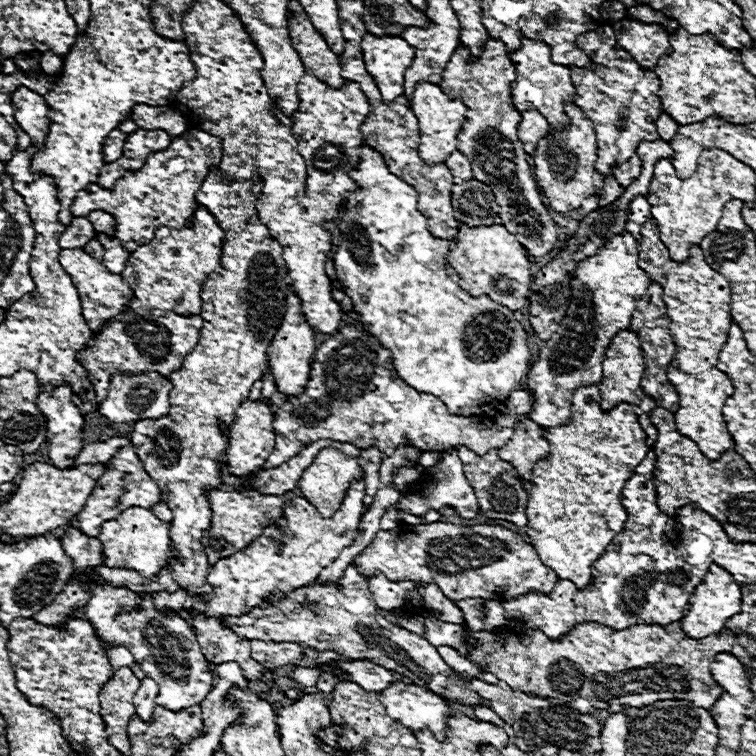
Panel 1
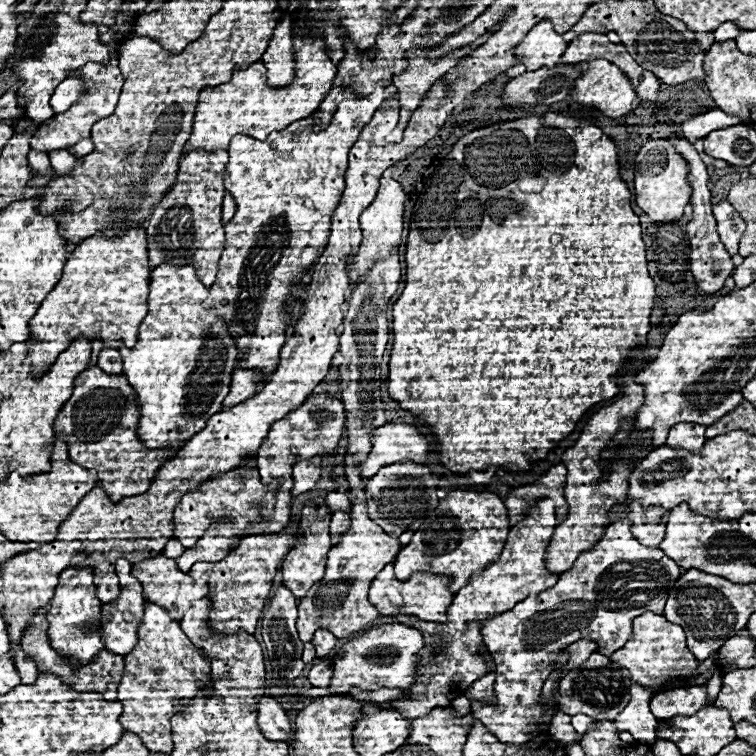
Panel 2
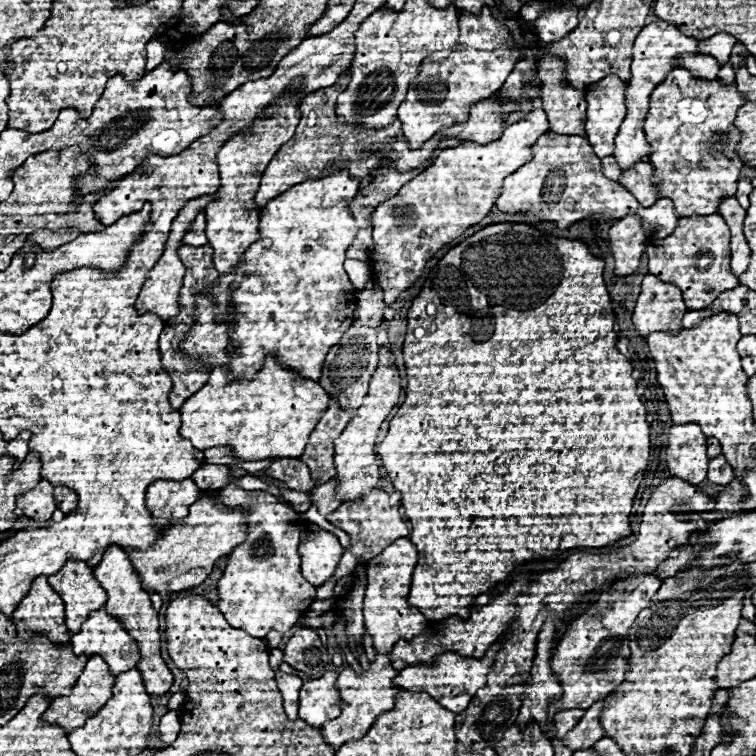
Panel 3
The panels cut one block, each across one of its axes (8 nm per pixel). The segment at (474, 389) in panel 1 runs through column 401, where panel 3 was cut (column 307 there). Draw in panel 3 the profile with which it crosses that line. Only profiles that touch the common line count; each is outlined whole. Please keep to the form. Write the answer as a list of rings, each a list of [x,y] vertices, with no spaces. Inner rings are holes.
[[[328,170],[324,178],[304,180],[272,198],[260,212],[260,238],[246,250],[236,272],[220,276],[212,294],[196,300],[196,322],[180,344],[180,350],[192,358],[200,358],[212,368],[226,364],[232,380],[254,378],[252,374],[262,368],[260,364],[264,364],[264,356],[270,352],[274,352],[284,366],[296,370],[302,378],[318,380],[326,352],[336,346],[352,326],[356,290],[344,272],[344,260],[346,250],[358,232],[356,220],[350,212],[350,202],[356,196],[358,186],[360,180],[352,178],[348,170]],[[230,300],[236,310],[234,330],[228,326],[216,326],[216,318],[220,318],[222,324],[228,322],[226,306]],[[230,340],[236,342],[234,352],[226,352]]]

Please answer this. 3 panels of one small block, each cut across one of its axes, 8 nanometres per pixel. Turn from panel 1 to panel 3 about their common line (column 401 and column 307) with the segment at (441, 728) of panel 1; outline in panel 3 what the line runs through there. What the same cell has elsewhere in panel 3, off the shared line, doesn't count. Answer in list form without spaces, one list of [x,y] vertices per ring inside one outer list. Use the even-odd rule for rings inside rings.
[[[328,670],[324,676],[302,686],[298,718],[306,720],[310,726],[322,726],[340,714],[340,692],[336,688],[336,678],[338,672]]]

